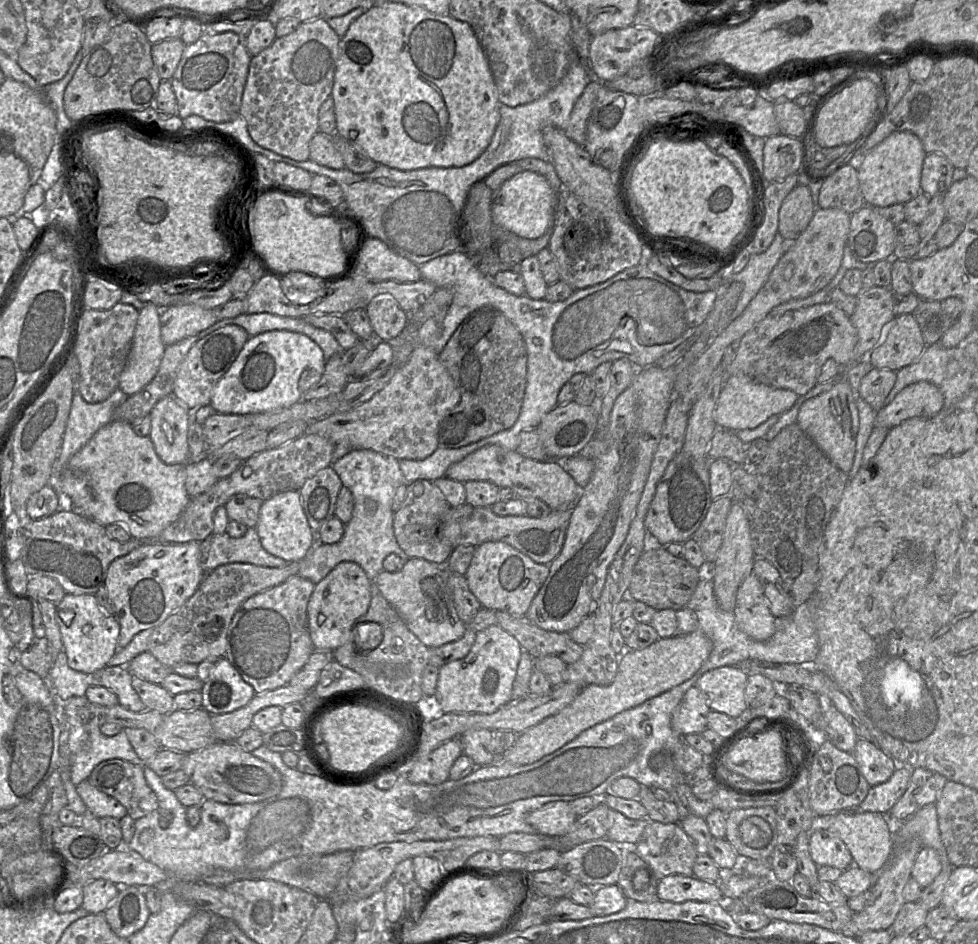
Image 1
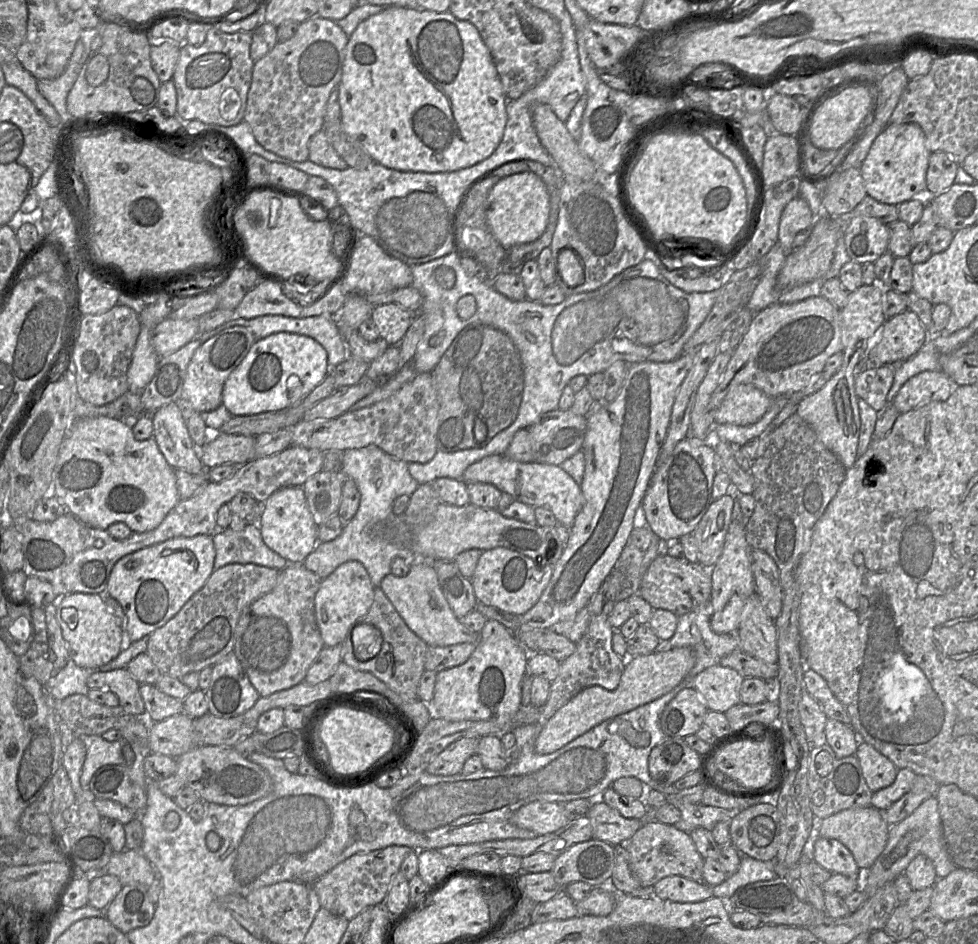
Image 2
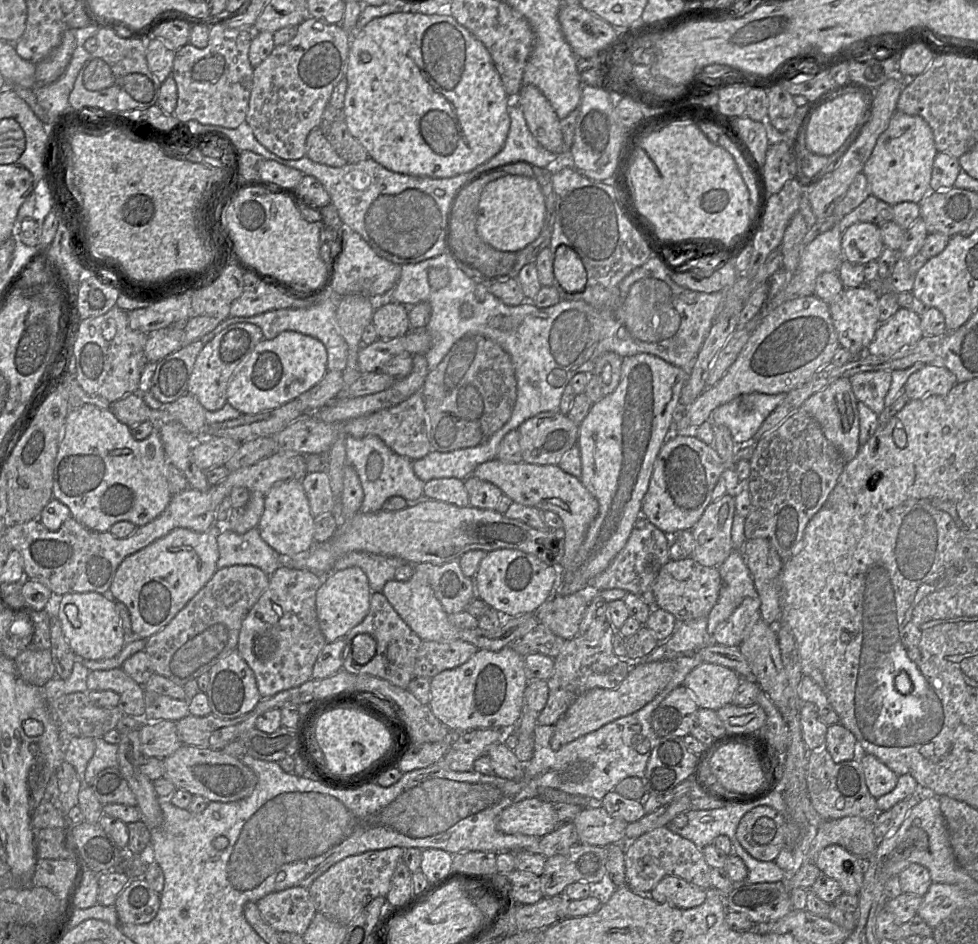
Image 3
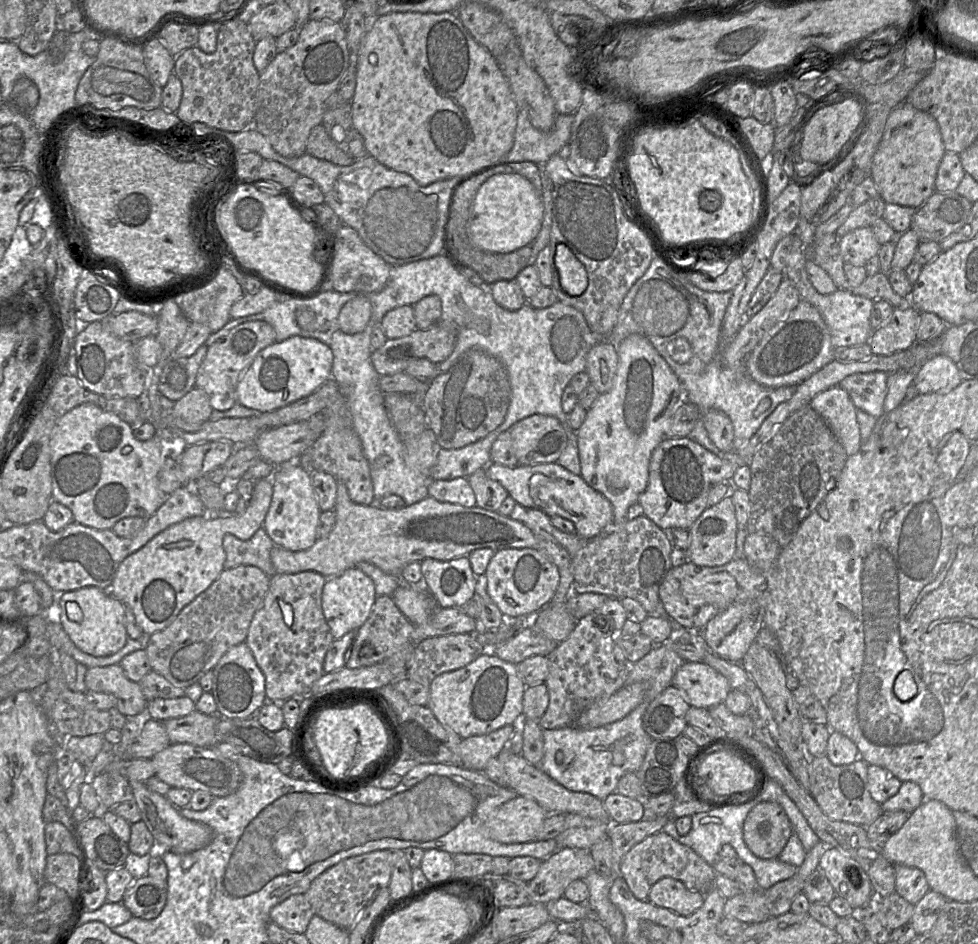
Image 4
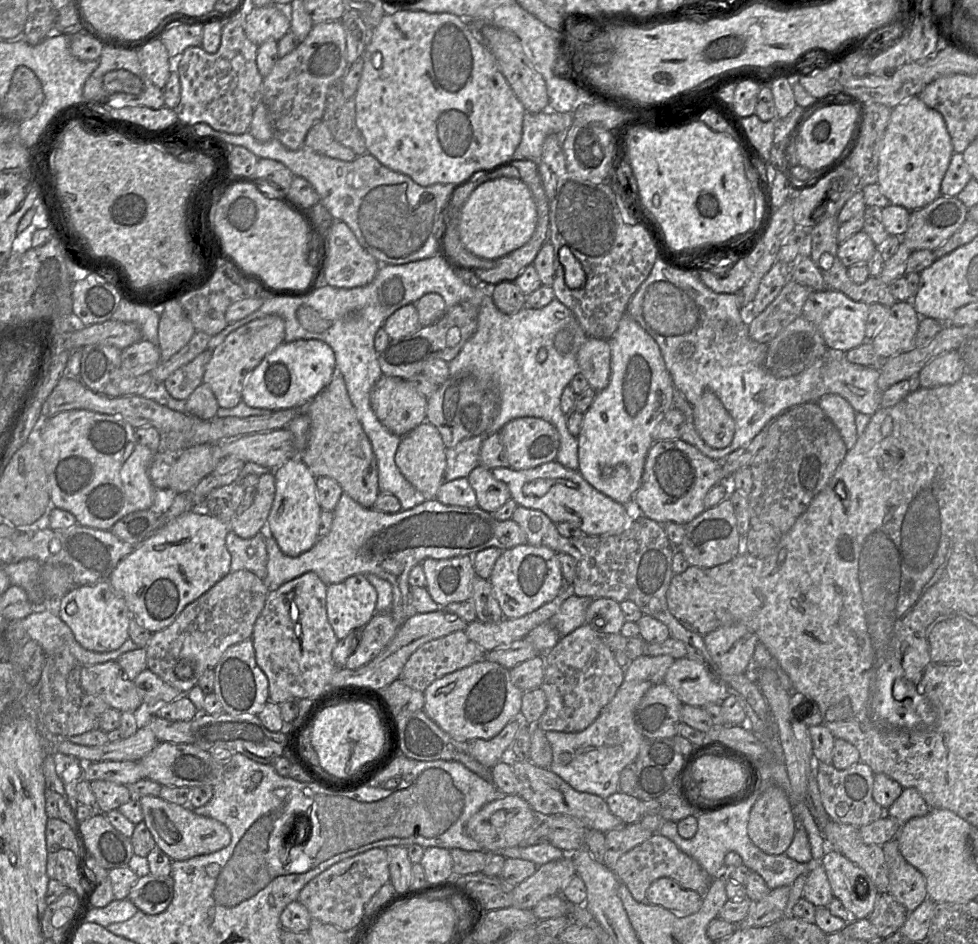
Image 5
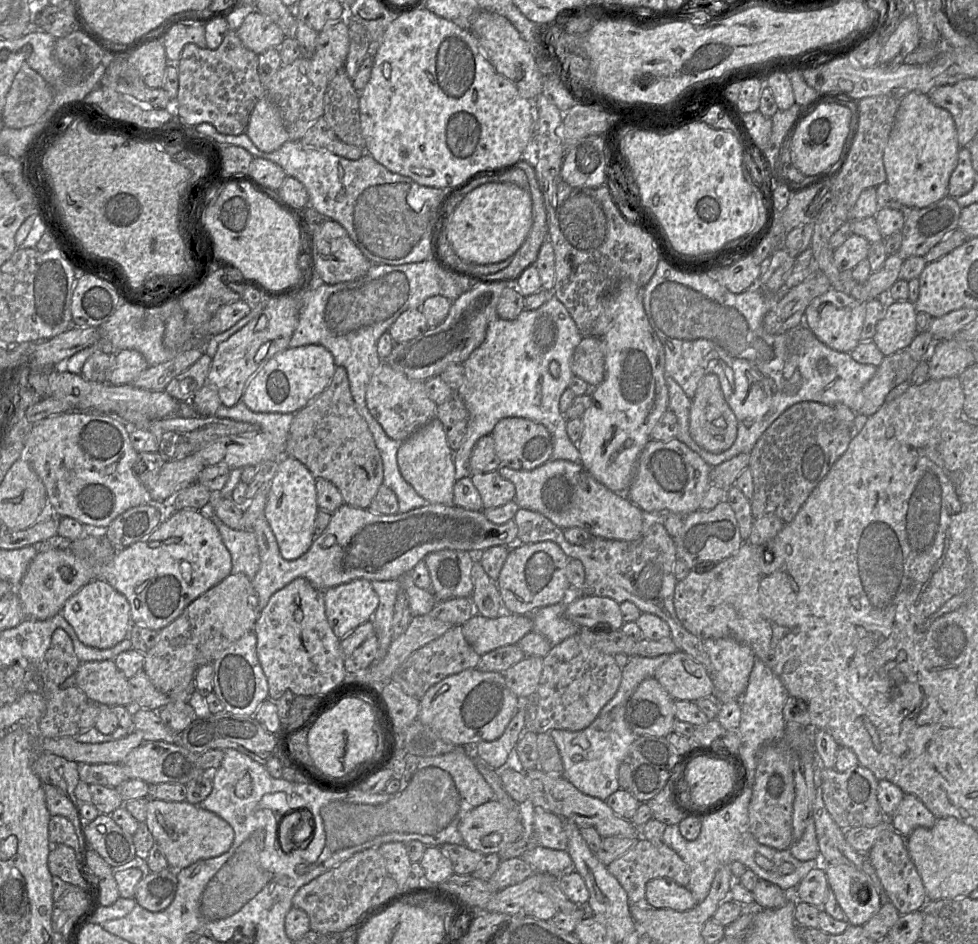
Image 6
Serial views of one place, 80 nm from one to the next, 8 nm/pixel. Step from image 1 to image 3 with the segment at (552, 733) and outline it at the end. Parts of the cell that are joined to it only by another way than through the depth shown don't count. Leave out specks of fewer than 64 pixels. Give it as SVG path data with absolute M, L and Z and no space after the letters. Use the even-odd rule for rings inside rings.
M670 660L632 662L631 669L618 688L593 688L579 696L555 723L550 739L553 750L574 741L580 736L596 731L603 725L618 718L630 715L650 702L670 681L674 664Z

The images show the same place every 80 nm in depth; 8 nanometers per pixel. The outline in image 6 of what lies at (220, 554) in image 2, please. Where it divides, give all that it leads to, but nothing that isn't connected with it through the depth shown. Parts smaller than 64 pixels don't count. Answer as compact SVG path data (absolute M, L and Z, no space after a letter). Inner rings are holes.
M211 513L223 543L231 554L231 574L244 574L253 579L260 569L261 560L256 535L253 531L234 530Z

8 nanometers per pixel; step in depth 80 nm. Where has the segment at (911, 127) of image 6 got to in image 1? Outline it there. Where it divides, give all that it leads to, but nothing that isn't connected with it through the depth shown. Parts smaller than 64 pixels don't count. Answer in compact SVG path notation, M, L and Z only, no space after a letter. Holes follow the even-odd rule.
M895 131L868 152L861 152L857 174L868 206L905 204L921 192L921 171L926 156L920 138L910 131Z

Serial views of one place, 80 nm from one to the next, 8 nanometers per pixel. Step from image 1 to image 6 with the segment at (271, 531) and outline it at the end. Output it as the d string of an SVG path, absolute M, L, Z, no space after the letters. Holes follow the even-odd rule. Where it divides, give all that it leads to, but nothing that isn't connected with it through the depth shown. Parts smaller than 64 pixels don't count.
M283 456L276 465L265 506L265 517L276 537L281 555L295 560L306 553L314 539L317 504L316 478L298 459Z

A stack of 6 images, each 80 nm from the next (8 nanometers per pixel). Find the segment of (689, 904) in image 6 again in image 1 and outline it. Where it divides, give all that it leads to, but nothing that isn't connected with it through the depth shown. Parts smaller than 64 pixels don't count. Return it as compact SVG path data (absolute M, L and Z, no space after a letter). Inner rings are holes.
M681 874L661 878L657 885L657 897L659 900L673 903L723 902L724 898L718 884Z

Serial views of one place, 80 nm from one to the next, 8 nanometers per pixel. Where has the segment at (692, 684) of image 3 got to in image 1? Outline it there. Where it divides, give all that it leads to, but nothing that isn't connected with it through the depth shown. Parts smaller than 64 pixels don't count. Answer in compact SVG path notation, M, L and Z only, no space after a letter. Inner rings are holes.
M721 666L702 674L694 686L704 692L712 711L722 712L730 717L738 718L748 708L745 700L747 679L748 674L738 666Z

